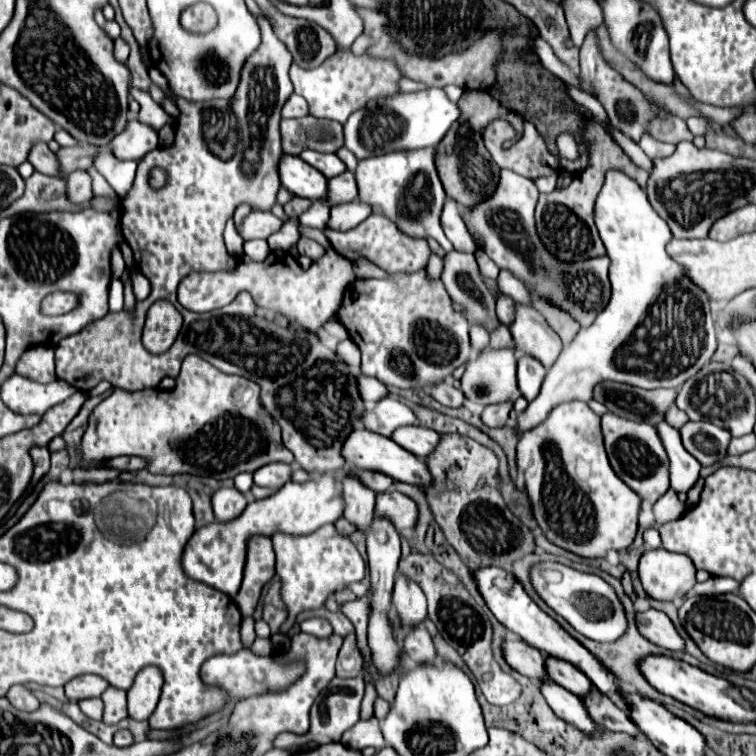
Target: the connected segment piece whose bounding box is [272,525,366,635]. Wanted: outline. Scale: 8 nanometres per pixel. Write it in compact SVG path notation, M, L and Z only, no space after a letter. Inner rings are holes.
M324 525L310 535L288 535L278 531L272 535L272 543L276 553L276 575L282 581L280 595L288 611L288 618L280 630L284 635L294 625L298 613L324 607L328 595L336 589L366 577L366 563L356 545L350 537L340 535L334 525Z

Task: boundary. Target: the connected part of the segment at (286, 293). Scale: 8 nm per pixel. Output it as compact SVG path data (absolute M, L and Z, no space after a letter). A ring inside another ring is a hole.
M328 249L324 257L312 263L308 271L300 269L298 261L288 251L272 251L264 261L256 263L248 257L240 257L236 271L226 273L192 273L188 275L188 301L194 301L196 313L206 313L230 303L240 291L248 291L258 307L278 309L284 315L292 315L292 323L318 333L324 321L328 321L340 307L344 289L356 279L352 263L338 255L334 249ZM222 293L228 299L222 301Z

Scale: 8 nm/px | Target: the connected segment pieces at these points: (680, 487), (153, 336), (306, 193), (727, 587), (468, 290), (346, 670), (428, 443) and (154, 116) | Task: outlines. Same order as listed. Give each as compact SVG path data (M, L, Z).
M666 421L656 425L656 431L664 443L664 449L670 459L670 485L678 493L686 493L698 481L700 463L682 447L678 429L670 427Z
M156 301L146 317L142 343L150 353L166 351L182 327L182 315L168 301Z
M284 155L280 161L280 181L290 193L298 197L322 203L328 201L328 179L314 167L308 167L308 163L304 163L300 157Z
M710 577L704 583L696 583L692 587L692 593L696 595L720 595L720 593L730 593L730 591L738 591L738 581L730 579L730 577Z
M452 251L452 257L444 257L442 281L452 301L462 303L466 307L466 317L476 323L482 323L488 331L492 331L498 323L494 311L494 299L490 291L484 287L476 257L472 253Z
M350 633L344 637L344 645L338 653L338 665L336 665L336 675L338 677L356 677L364 673L364 661L362 655L356 647L356 635Z
M412 425L412 427L400 427L392 439L404 447L406 451L418 455L420 459L426 459L434 447L440 443L440 435L428 427L420 427L420 425Z
M130 87L130 95L140 103L140 113L138 113L138 119L150 127L154 127L156 131L160 131L164 125L174 125L176 119L172 119L158 103L152 101L150 93L148 91L140 91L140 89L134 89Z

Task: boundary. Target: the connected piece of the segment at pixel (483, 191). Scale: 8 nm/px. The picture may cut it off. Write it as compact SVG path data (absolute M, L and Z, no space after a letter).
M466 91L458 101L458 105L462 115L446 133L446 137L440 141L436 167L438 167L438 175L442 179L446 195L456 203L460 203L464 209L472 209L480 201L492 197L492 159L488 149L484 147L482 131L492 121L502 119L502 121L508 121L516 129L516 137L520 137L522 119L516 113L502 107L500 103L496 103L496 99L492 99L492 95L486 91Z

